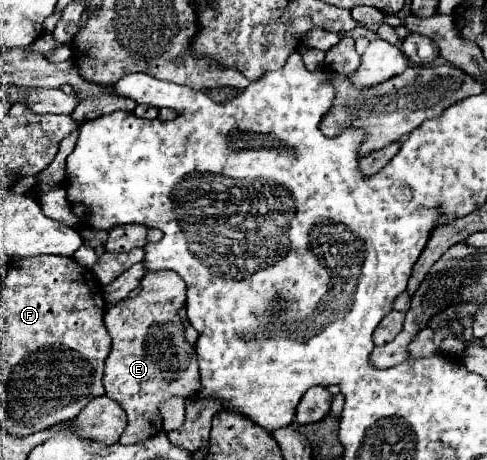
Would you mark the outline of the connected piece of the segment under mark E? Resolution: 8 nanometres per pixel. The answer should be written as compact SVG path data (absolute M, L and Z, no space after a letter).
M170 270L150 272L142 278L142 290L134 298L126 298L116 306L106 308L104 324L108 334L112 336L112 350L106 358L104 368L104 390L106 396L116 400L128 414L128 426L120 436L120 444L138 444L146 438L156 436L162 430L162 418L158 416L158 404L172 396L194 396L200 388L198 364L194 356L194 348L184 340L184 326L180 322L178 310L186 304L186 282Z

